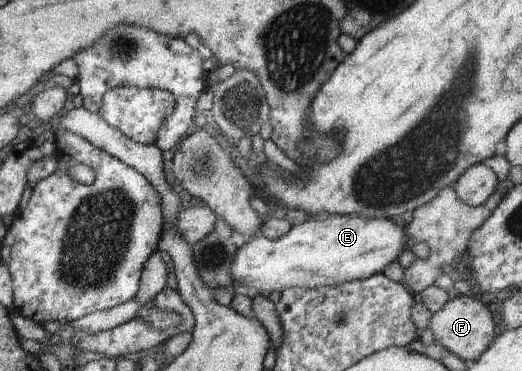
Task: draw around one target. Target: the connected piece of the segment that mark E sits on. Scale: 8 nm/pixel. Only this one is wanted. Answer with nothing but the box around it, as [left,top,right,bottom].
[230,217,410,295]

